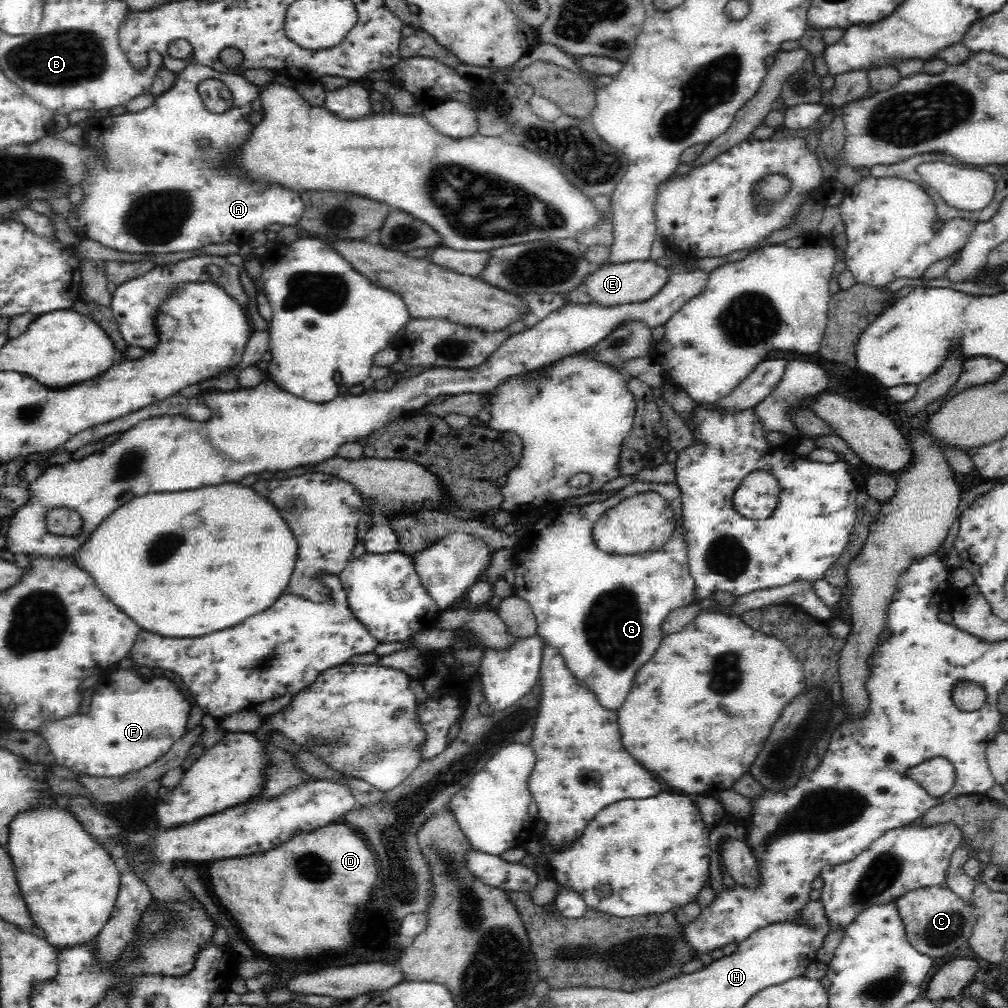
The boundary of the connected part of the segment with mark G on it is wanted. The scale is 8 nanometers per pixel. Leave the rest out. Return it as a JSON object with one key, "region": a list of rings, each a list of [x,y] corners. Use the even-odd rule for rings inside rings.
{"region":[[[635,482],[601,502],[566,504],[558,510],[547,511],[534,525],[529,526],[513,548],[514,596],[530,604],[536,619],[536,634],[543,644],[558,649],[575,680],[595,693],[596,700],[605,709],[617,712],[633,687],[638,669],[656,656],[657,648],[665,637],[661,629],[664,619],[672,611],[695,600],[696,585],[688,564],[681,517],[680,489],[676,483]],[[648,491],[665,498],[673,510],[675,531],[670,540],[660,550],[643,555],[624,557],[598,549],[592,539],[592,529],[598,518],[605,510],[614,508],[626,498]]]}

